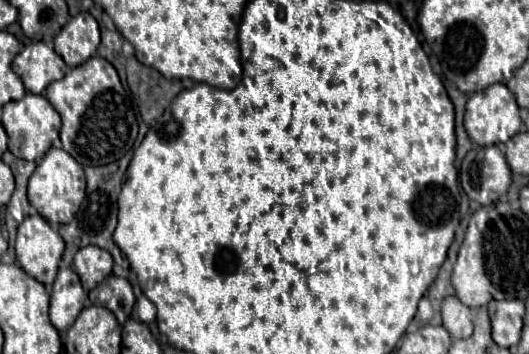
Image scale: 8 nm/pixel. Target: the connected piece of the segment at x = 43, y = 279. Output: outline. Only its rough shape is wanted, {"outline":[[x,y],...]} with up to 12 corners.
{"outline":[[39,214],[17,230],[17,262],[51,290],[63,238]]}

